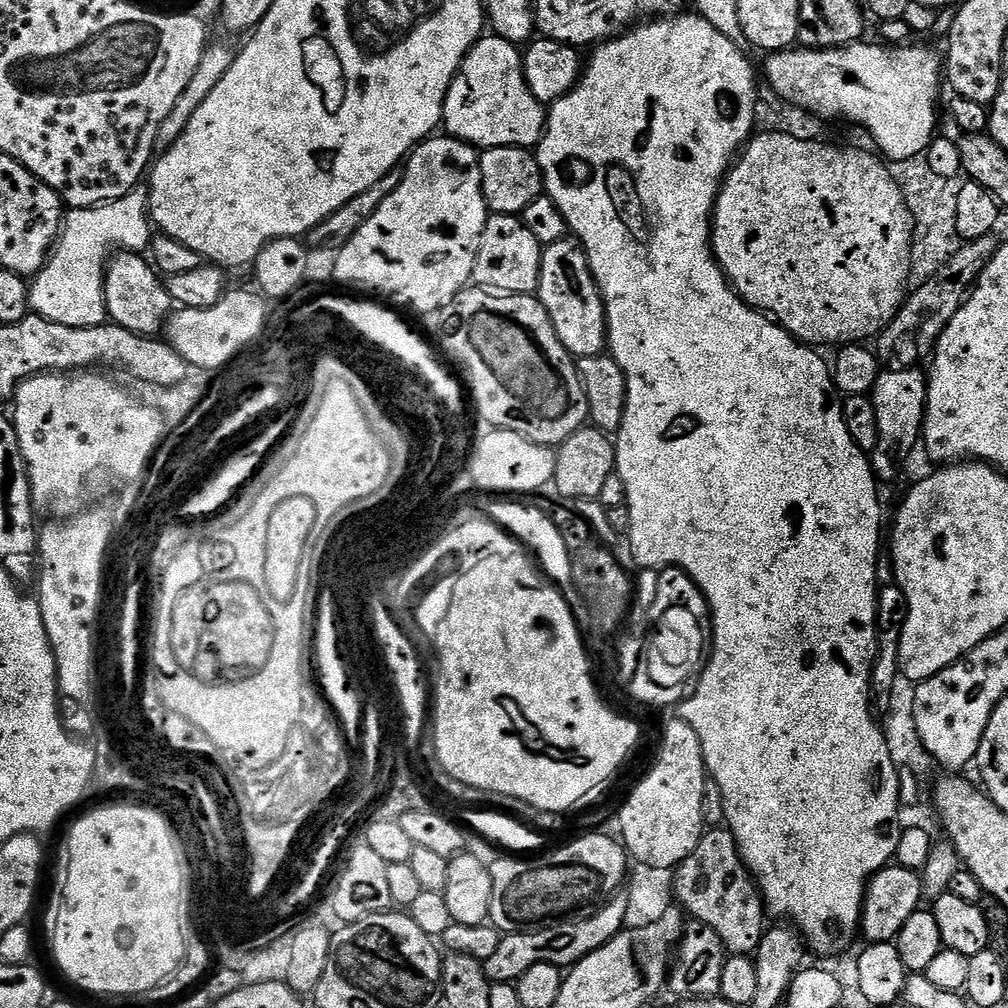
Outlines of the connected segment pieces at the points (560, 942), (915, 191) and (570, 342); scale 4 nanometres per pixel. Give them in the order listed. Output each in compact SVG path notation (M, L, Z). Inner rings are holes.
M617 894L607 904L585 920L573 920L570 924L550 924L546 928L537 928L535 932L510 932L500 937L497 952L483 961L484 974L492 984L515 984L530 970L530 966L552 964L564 970L577 964L586 954L606 946L625 929L624 919L627 910L627 895Z
M914 156L905 160L893 160L890 164L892 177L902 190L902 198L912 215L912 257L908 283L912 288L920 288L955 254L958 247L958 190L959 179L941 178L934 174L930 162L924 156Z
M565 238L543 245L535 295L546 314L550 314L550 322L554 322L554 334L558 334L558 342L566 346L573 358L599 356L607 349L608 319L604 313L604 300L579 240Z

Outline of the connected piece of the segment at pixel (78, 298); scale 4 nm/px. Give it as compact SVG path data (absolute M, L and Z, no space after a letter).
M133 190L108 204L71 209L62 221L59 237L44 267L31 281L31 311L50 322L62 322L62 326L89 328L105 323L108 311L104 305L104 269L113 251L112 244L125 252L140 254L149 247L151 236L147 191Z

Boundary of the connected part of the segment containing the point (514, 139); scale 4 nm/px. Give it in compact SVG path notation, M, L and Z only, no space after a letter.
M481 35L450 82L444 103L443 131L477 150L502 146L532 150L544 136L545 123L545 105L530 94L524 77L521 49L501 36Z

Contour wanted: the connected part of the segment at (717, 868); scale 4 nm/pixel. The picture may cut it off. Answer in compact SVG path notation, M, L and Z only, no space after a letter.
M727 827L713 828L705 831L704 835L700 837L698 846L694 846L694 854L690 854L690 858L686 858L674 869L672 894L675 903L691 919L710 926L710 930L714 930L714 934L718 934L718 938L731 955L752 956L755 953L766 931L766 923L764 924L766 909L756 882L752 879L747 866L744 865L744 859L740 856L736 840Z

